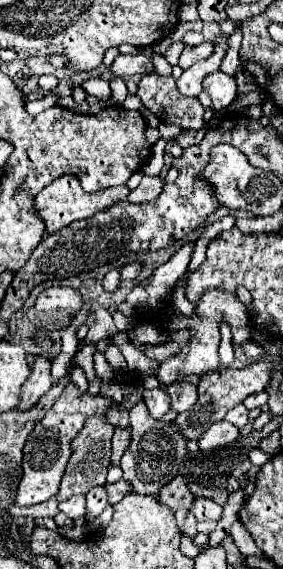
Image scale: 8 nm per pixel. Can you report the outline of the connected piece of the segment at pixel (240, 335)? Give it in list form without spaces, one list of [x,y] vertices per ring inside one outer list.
[[[216,289],[206,291],[206,295],[196,305],[196,315],[192,319],[180,315],[180,312],[173,307],[167,307],[165,314],[165,327],[168,331],[188,328],[190,329],[190,341],[180,349],[178,355],[166,359],[158,367],[156,377],[162,385],[176,383],[176,381],[180,381],[188,375],[206,375],[206,373],[212,373],[220,367],[220,357],[218,357],[218,343],[220,343],[218,325],[220,325],[220,321],[226,321],[231,326],[232,341],[235,344],[243,345],[251,338],[250,317],[246,307],[238,301],[236,295],[230,295],[230,293],[224,293],[224,291],[216,291]]]

